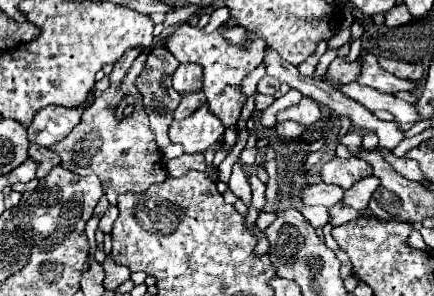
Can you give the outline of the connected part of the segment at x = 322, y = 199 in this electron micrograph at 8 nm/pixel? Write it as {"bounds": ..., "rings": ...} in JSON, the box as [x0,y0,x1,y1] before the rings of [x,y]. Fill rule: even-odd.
{"bounds":[299,182,343,208],"rings":[[[319,182],[319,184],[315,184],[315,186],[303,188],[301,194],[299,194],[299,198],[303,200],[305,206],[311,206],[311,204],[323,204],[323,206],[329,208],[329,206],[337,204],[337,202],[343,198],[343,190]]]}

